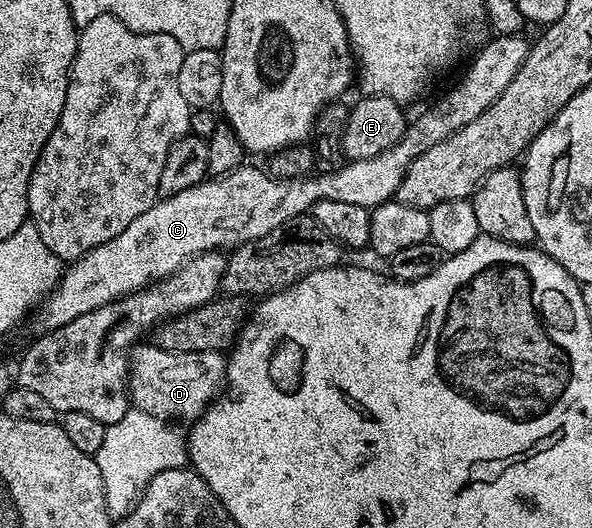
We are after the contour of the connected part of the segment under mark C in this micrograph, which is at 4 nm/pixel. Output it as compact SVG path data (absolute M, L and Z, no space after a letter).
M523 34L513 36L494 35L479 50L479 55L471 62L467 75L459 82L459 91L448 100L444 106L435 106L427 110L419 119L412 121L407 131L401 136L393 148L381 152L381 156L373 156L369 160L344 161L341 168L330 172L319 172L314 176L305 178L276 178L266 169L258 170L255 166L244 164L238 166L233 172L208 177L199 182L193 188L185 188L185 192L177 192L171 198L160 197L125 232L113 236L113 240L105 240L105 244L97 244L88 254L82 254L76 262L70 263L59 277L59 283L54 290L39 303L37 309L30 315L32 335L48 334L65 324L69 320L77 320L77 316L85 316L85 312L93 312L93 308L101 308L110 302L116 302L127 294L136 294L152 282L157 282L169 277L179 269L183 263L198 254L210 254L212 252L227 252L243 242L252 242L261 236L265 236L270 230L278 226L286 226L288 222L298 219L304 212L310 211L314 202L325 200L337 200L341 204L357 204L361 208L370 211L382 202L390 202L399 193L399 185L413 160L421 156L421 152L429 152L433 144L441 144L449 135L457 133L465 124L477 120L505 88L509 88L513 76L517 76L517 68L525 64L525 58L529 49L529 42Z

